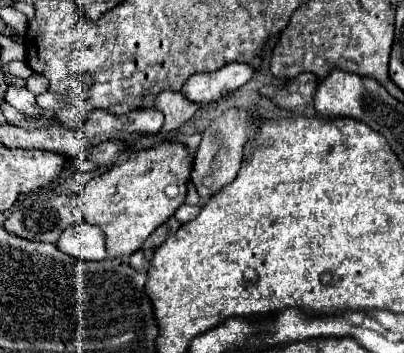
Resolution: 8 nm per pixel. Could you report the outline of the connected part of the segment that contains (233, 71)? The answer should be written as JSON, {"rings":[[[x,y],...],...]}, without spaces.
{"rings":[[[230,62],[214,72],[200,72],[192,74],[188,82],[182,88],[182,94],[198,104],[212,102],[226,92],[234,92],[240,86],[244,86],[252,78],[254,70],[248,64],[240,62]]]}

